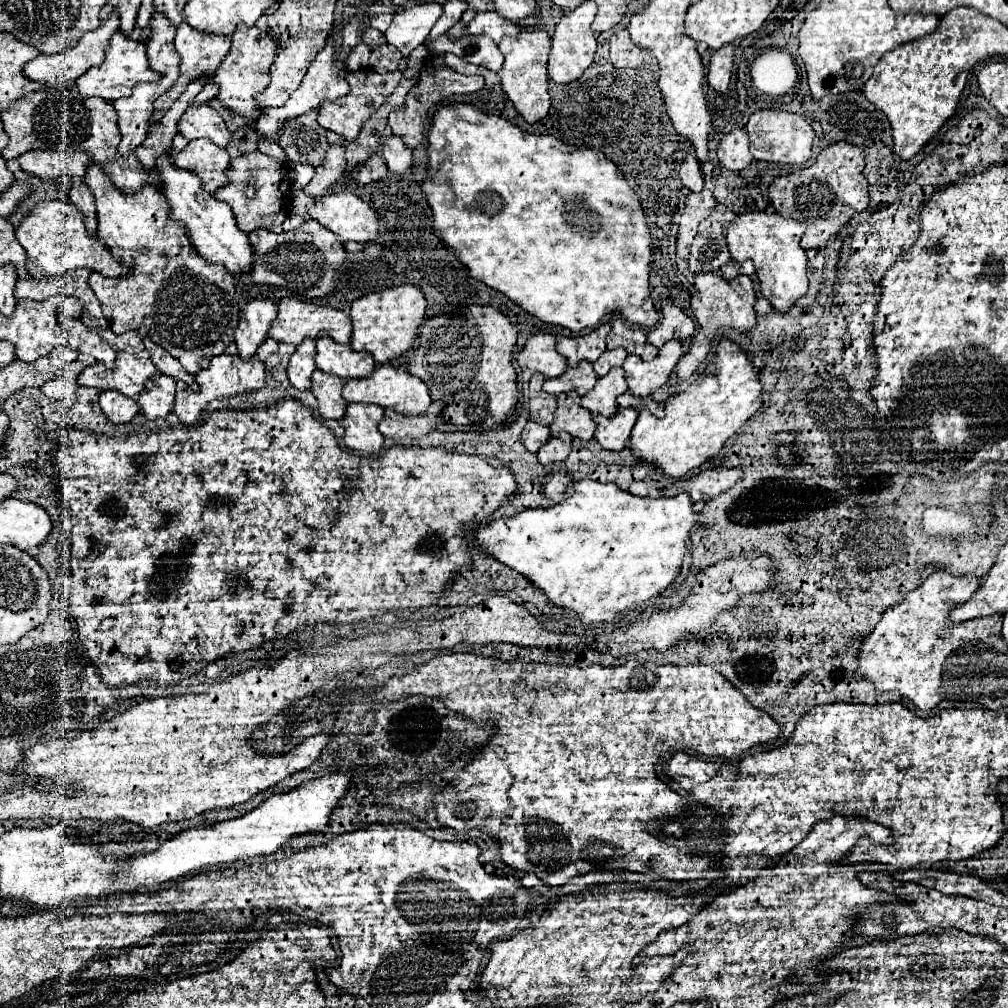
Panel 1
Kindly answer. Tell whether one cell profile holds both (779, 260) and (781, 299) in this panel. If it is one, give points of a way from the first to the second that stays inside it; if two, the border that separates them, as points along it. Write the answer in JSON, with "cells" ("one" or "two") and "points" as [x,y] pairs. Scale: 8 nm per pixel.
{"cells":"one","points":[[790,291]]}

